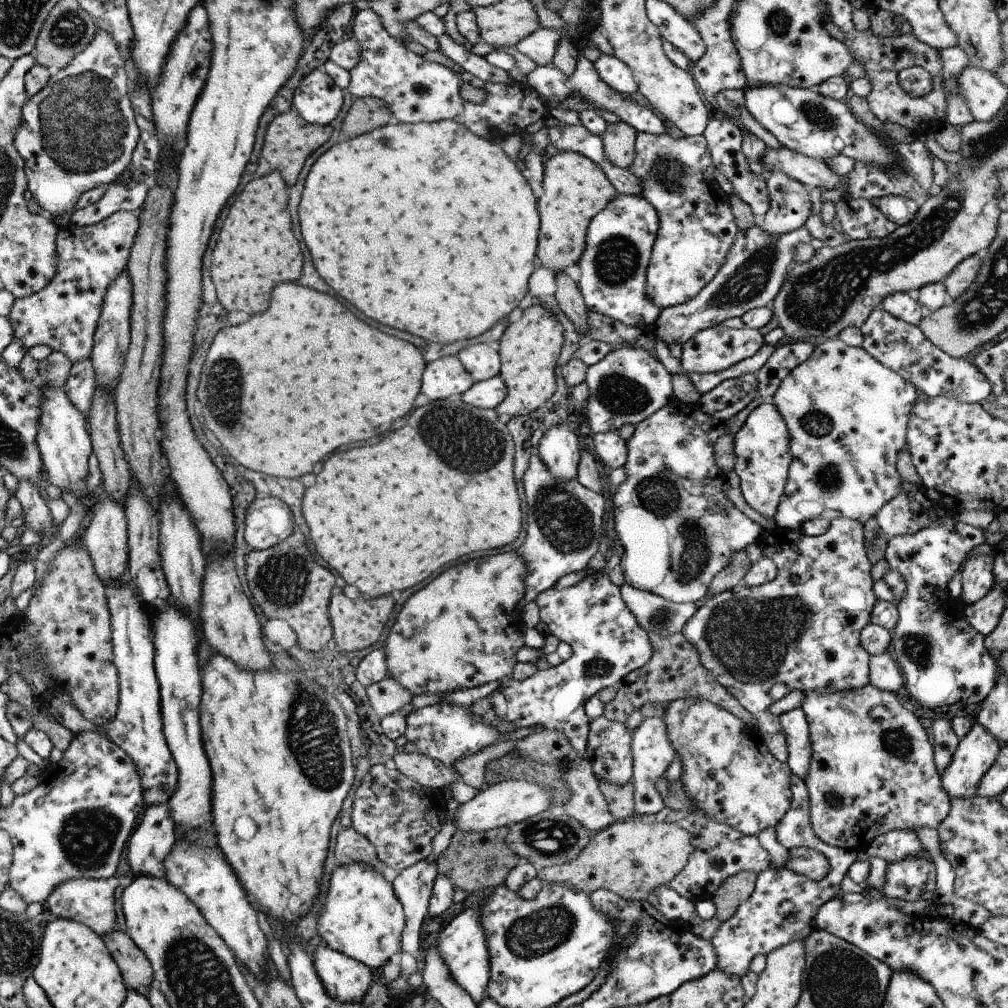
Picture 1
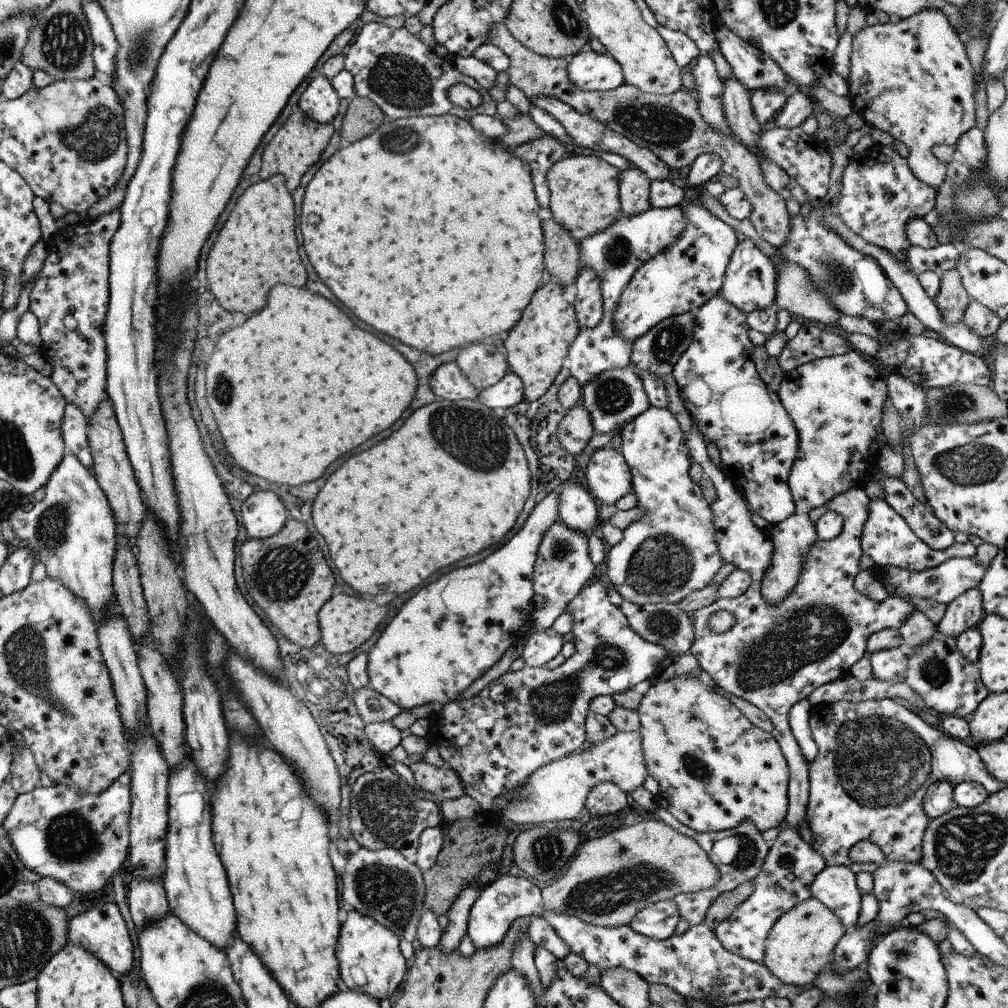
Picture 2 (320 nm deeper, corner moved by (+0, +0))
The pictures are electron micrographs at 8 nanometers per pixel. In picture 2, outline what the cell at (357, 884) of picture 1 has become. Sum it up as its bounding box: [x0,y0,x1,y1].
[338,910,406,1000]

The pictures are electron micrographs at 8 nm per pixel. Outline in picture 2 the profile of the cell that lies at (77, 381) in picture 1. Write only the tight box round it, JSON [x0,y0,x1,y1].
[62,405,93,470]

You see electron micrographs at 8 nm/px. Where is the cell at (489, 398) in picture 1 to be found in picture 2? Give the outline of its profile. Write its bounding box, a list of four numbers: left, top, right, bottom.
[479,370,526,410]

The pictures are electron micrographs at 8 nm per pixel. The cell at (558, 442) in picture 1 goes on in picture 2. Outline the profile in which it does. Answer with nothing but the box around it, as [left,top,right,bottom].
[558,481,598,535]

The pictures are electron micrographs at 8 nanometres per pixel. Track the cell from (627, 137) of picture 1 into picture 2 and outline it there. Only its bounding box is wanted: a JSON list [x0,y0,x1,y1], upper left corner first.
[619,166,651,217]

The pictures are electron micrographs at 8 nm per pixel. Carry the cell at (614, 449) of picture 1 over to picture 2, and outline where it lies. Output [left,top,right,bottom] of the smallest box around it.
[583,446,634,505]

